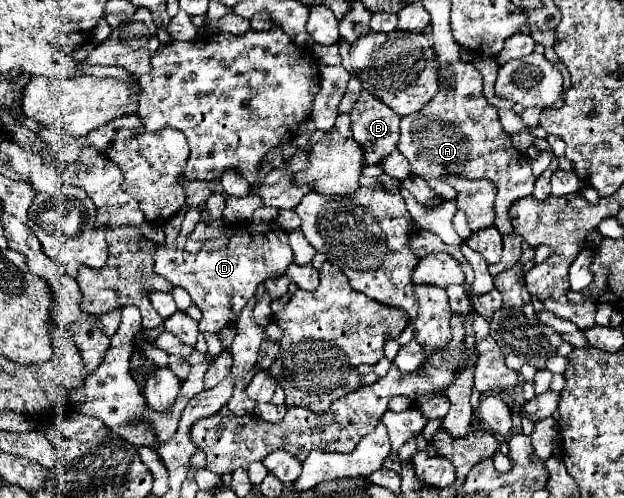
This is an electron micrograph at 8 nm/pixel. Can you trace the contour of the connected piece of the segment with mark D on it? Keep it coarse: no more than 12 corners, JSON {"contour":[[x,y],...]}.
{"contour":[[271,222],[227,226],[197,254],[155,248],[155,272],[189,292],[201,332],[237,322],[293,262]]}

